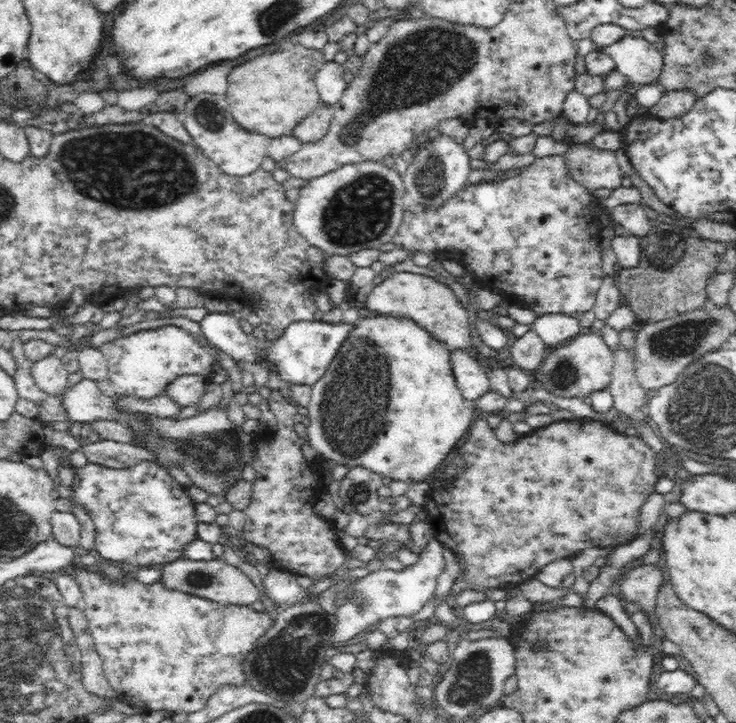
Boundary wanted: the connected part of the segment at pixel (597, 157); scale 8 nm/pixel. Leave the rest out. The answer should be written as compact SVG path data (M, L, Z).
M575 142L560 155L568 178L584 191L591 194L604 188L613 190L621 187L623 177L614 151Z

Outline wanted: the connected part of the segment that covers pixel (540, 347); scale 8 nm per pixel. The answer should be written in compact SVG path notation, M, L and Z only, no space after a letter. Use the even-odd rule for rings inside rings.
M531 328L522 337L518 337L510 348L512 359L518 368L536 370L548 354L544 343Z

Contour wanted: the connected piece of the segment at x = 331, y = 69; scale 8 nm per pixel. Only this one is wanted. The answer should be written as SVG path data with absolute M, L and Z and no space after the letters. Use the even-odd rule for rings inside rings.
M324 62L322 70L316 74L316 93L324 107L336 106L347 88L344 80L344 70L340 64Z

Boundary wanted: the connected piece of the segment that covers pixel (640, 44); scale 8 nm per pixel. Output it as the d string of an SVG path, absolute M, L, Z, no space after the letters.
M638 34L604 47L602 51L614 58L616 72L624 76L627 82L638 86L660 86L660 78L665 72L665 56Z

